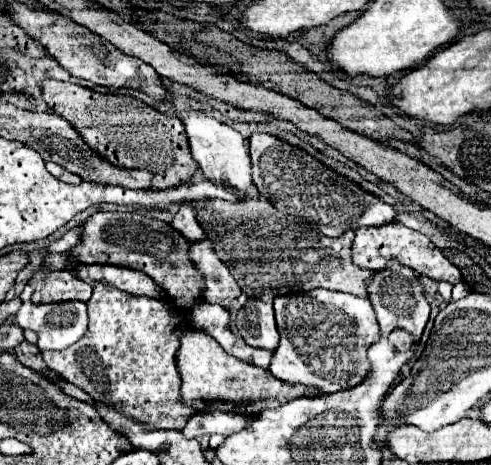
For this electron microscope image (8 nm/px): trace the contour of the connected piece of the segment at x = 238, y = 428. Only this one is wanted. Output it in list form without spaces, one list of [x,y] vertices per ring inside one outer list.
[[[198,412],[194,414],[188,424],[184,426],[186,438],[202,438],[210,434],[222,434],[232,436],[242,432],[246,428],[246,418],[240,414],[228,414],[228,412]]]

